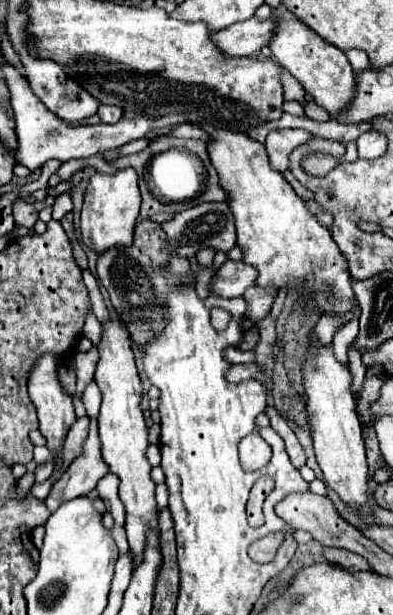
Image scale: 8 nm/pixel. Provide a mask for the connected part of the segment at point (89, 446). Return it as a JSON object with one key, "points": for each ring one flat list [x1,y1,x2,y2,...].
{"points":[[91,419,88,440,84,444,84,454,70,464,68,472,50,490,48,498,44,500,48,510,54,512,60,504,92,492,106,474,108,466,100,454,98,422,97,419]]}

